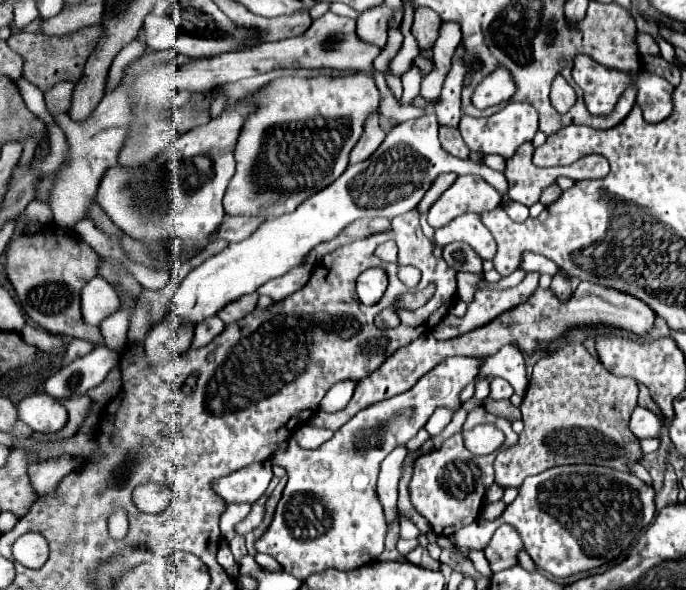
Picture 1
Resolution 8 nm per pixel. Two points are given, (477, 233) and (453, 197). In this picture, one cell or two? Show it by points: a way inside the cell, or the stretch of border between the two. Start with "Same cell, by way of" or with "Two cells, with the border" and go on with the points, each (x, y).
Two cells, with the border (436, 230), (440, 229), (441, 227), (444, 227), (445, 225), (448, 225), (451, 221), (453, 221), (453, 219), (456, 219), (461, 215), (479, 215)

